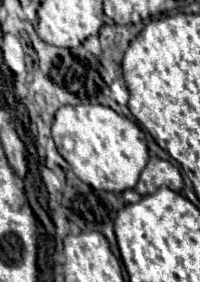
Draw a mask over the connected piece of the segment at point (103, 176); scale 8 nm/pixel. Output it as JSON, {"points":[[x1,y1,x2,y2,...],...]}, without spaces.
{"points":[[66,105,56,111,52,137,58,153,70,163,76,177,98,191,134,189,142,169,148,163,144,131,130,119,104,105]]}

